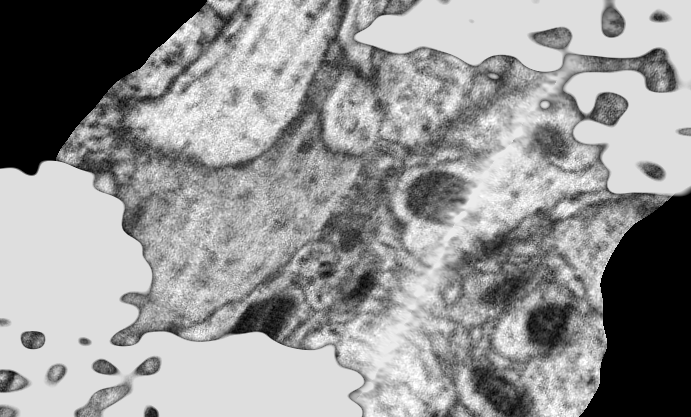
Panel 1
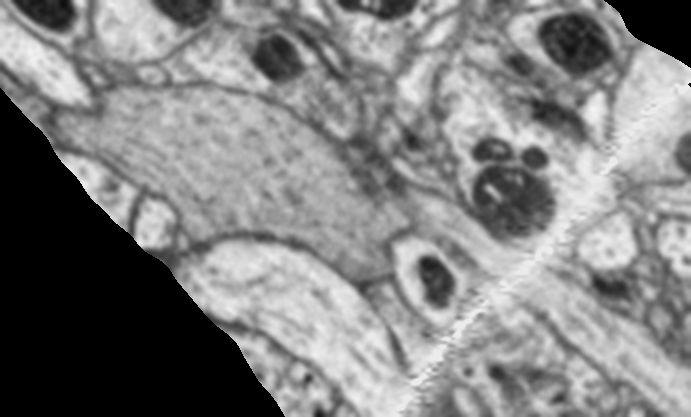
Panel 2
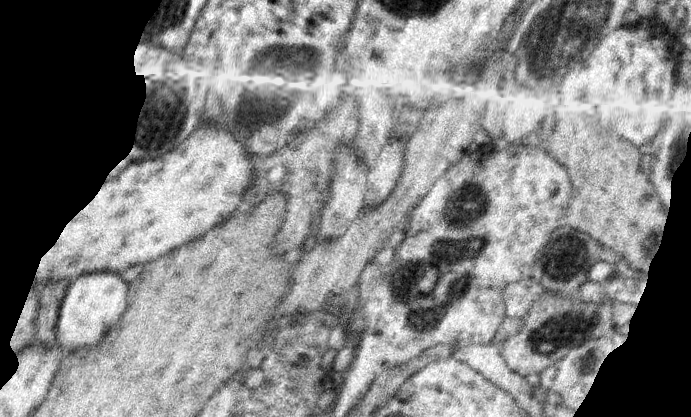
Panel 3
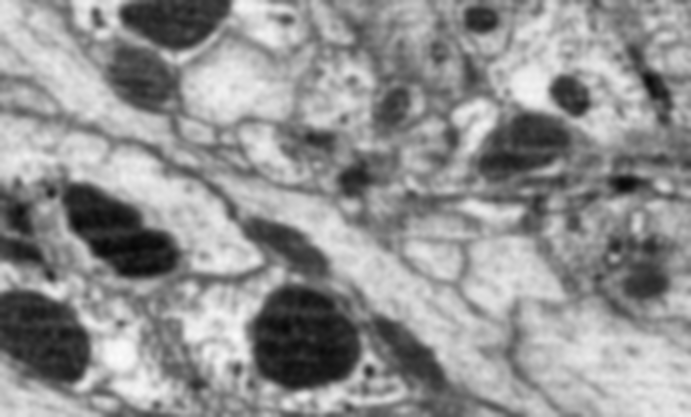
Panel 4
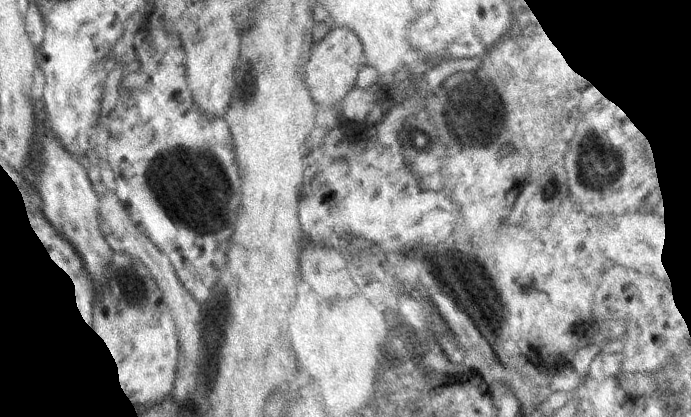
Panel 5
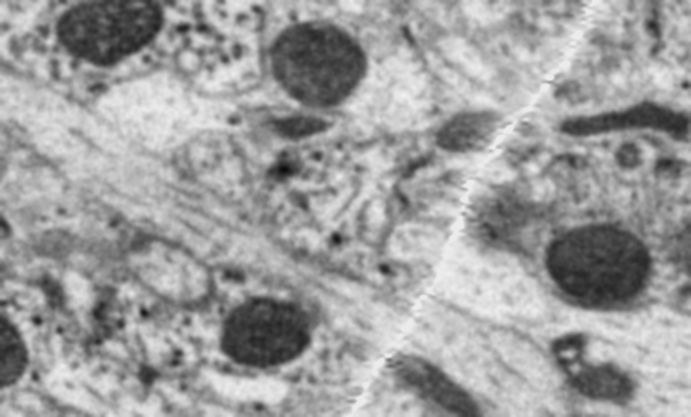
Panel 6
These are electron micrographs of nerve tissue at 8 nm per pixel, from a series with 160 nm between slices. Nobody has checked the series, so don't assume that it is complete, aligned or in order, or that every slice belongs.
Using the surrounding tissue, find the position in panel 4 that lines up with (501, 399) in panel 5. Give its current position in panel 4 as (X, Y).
(654, 168)

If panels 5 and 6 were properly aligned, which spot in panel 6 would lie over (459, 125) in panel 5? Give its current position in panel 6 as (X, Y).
(322, 85)

